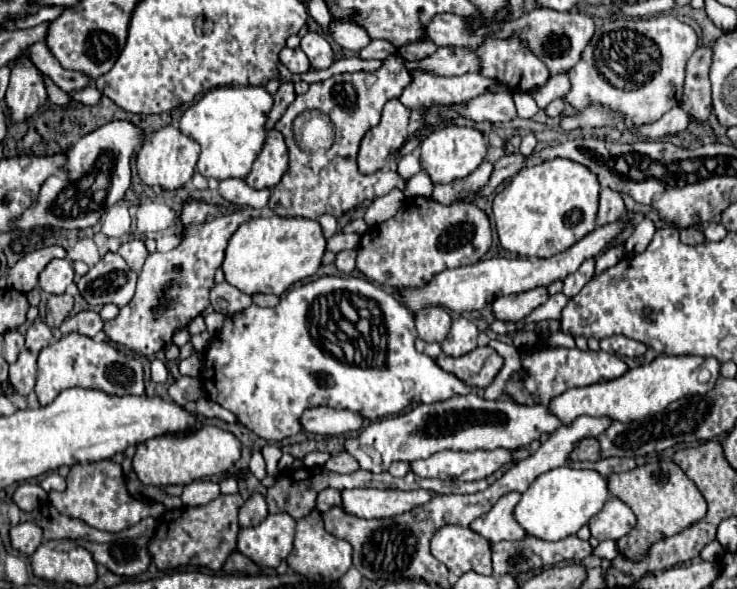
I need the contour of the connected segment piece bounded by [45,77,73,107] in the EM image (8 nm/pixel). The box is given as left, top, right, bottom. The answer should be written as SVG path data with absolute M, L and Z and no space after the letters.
M45 77L45 85L47 85L47 91L49 91L49 101L51 101L51 103L65 107L65 105L69 105L69 103L73 101L73 99L71 99L65 91L61 91L49 77Z

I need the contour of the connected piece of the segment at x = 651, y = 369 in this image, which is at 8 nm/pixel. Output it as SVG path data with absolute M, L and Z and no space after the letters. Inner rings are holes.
M659 355L649 365L629 369L623 377L613 381L603 381L587 387L575 387L567 389L559 397L553 397L549 401L549 411L563 423L571 425L577 417L589 415L589 417L609 417L613 421L631 423L637 419L643 419L647 415L653 415L657 411L663 411L669 403L685 397L685 395L705 395L713 389L715 381L719 377L719 361L717 359L703 359L695 355ZM701 371L709 371L707 381L699 381Z

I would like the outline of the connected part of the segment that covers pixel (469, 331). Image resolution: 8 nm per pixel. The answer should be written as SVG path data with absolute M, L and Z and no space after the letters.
M465 317L455 319L449 335L445 337L445 341L441 345L443 353L451 355L451 357L461 357L461 355L473 351L475 347L477 347L477 327Z

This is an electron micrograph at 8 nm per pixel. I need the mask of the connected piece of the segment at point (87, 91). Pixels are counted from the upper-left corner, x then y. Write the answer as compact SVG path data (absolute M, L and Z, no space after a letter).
M85 87L77 93L71 93L71 97L83 105L97 105L101 101L101 91L97 91L95 87Z

